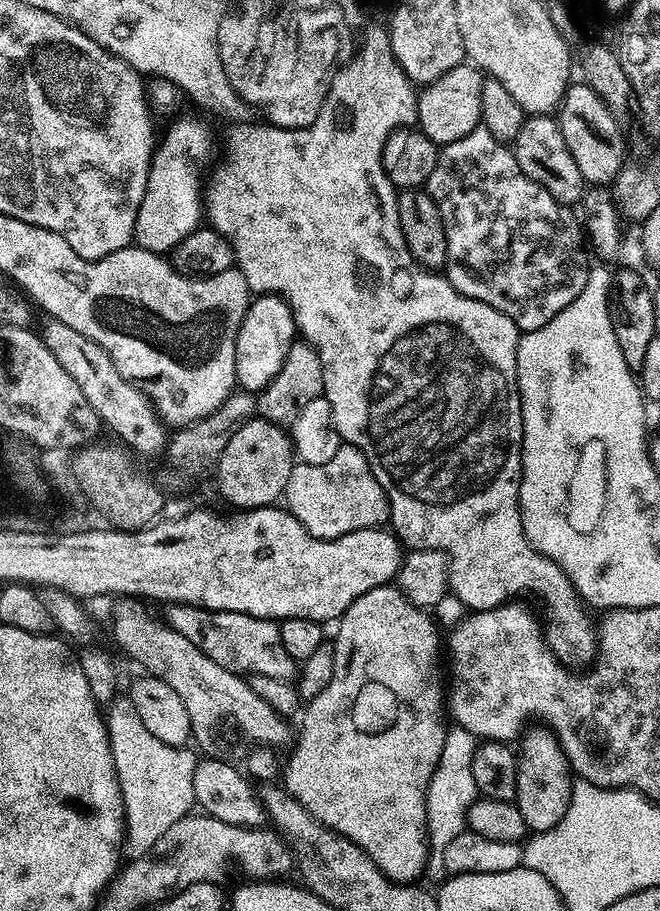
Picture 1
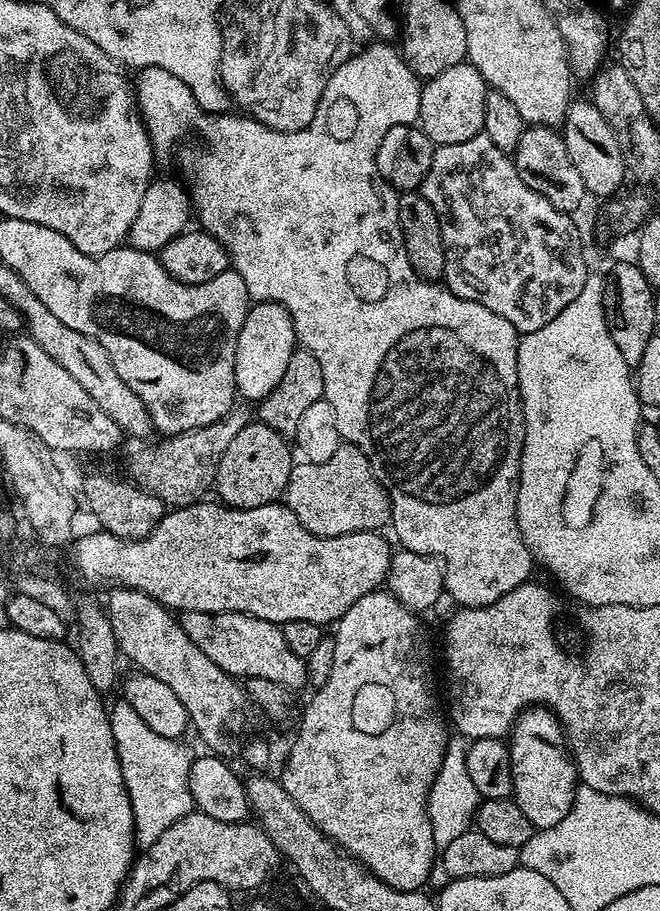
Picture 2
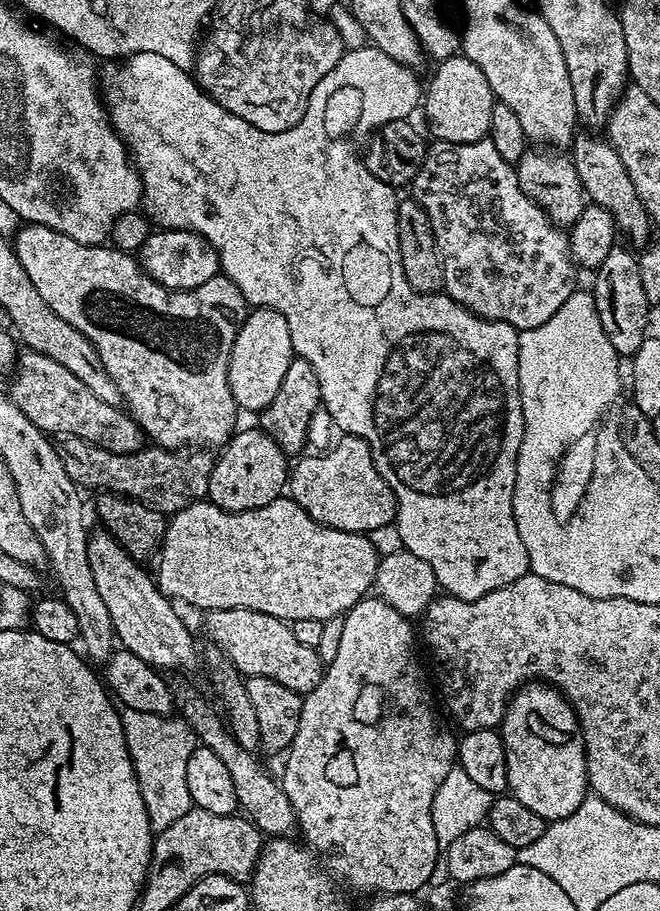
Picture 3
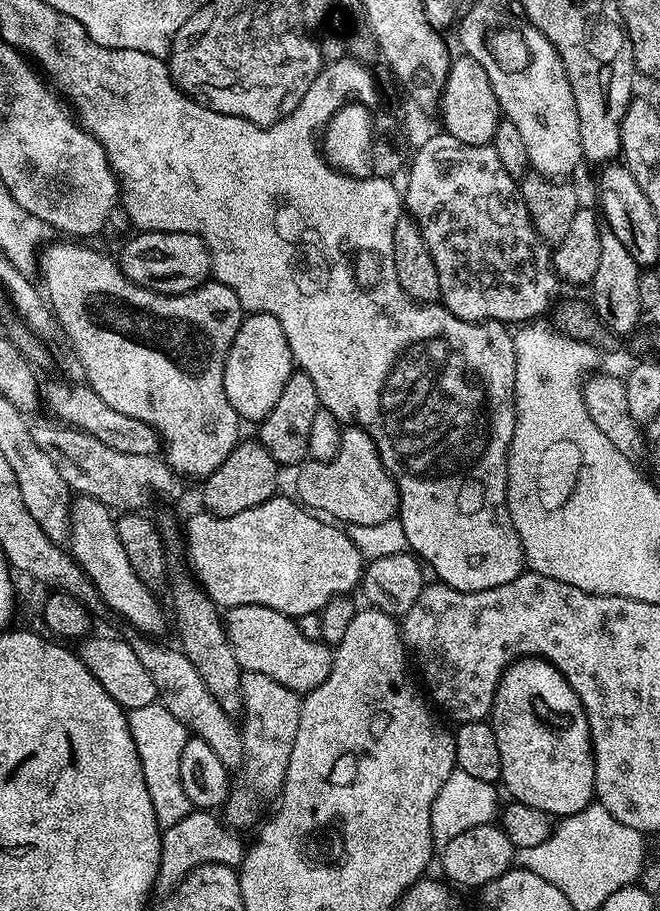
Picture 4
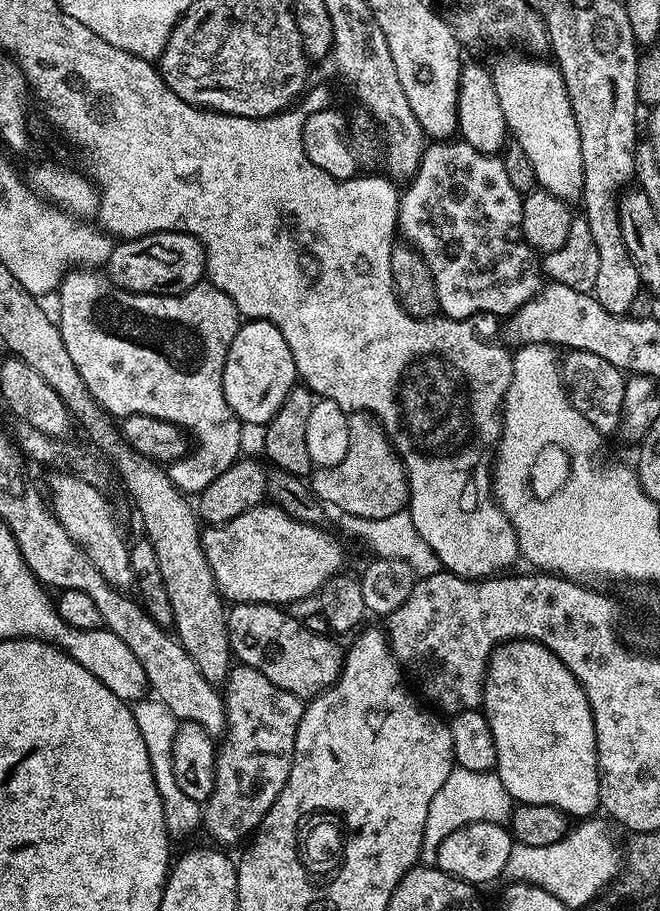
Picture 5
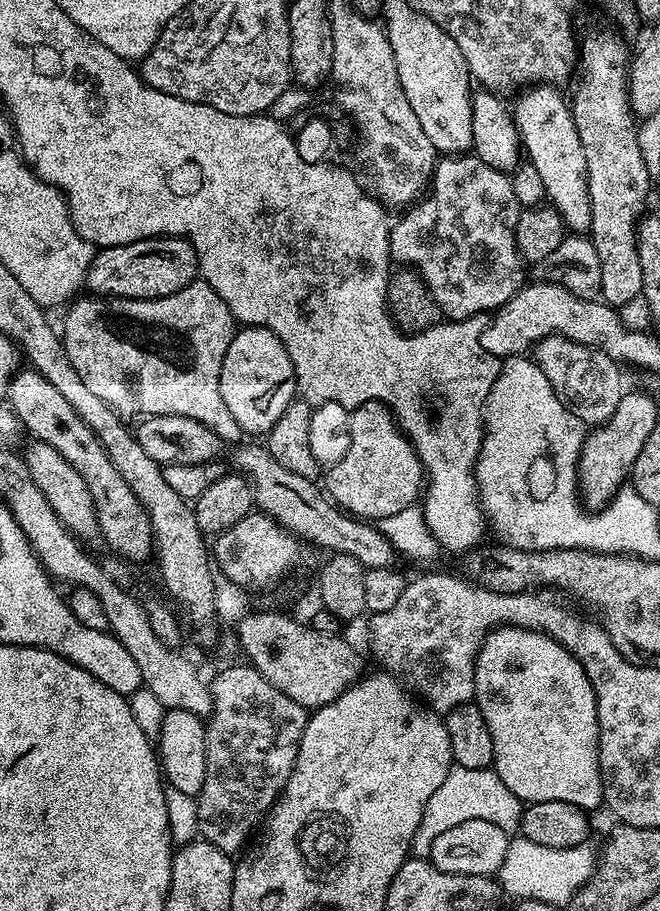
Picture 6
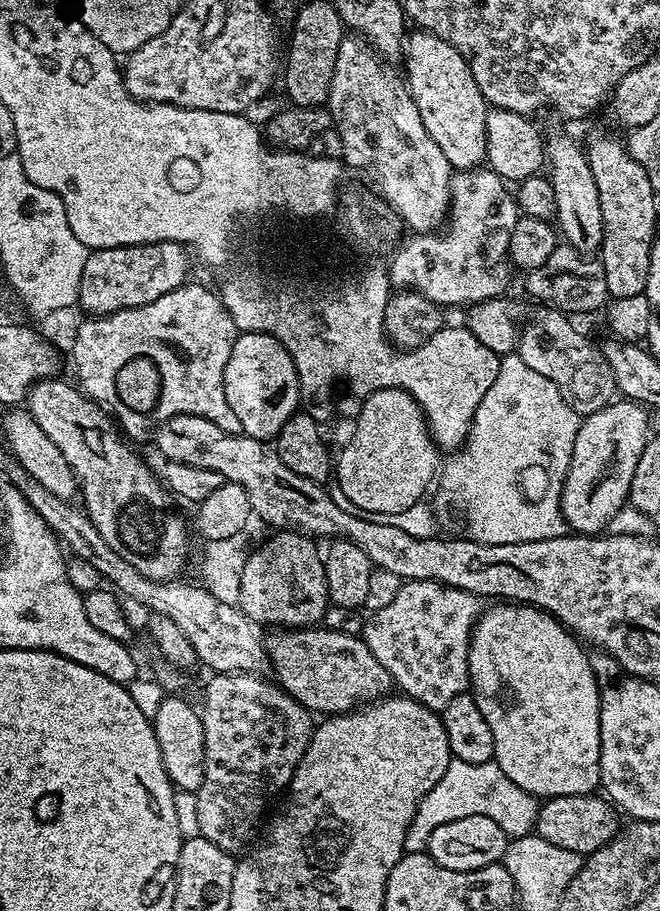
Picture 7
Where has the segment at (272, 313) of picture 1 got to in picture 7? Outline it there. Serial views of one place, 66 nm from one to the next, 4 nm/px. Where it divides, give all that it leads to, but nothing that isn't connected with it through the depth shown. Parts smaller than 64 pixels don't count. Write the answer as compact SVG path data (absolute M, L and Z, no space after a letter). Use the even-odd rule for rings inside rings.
M242 332L233 339L230 359L224 371L226 402L240 423L243 435L265 442L275 441L276 435L301 407L300 379L290 354L270 334Z

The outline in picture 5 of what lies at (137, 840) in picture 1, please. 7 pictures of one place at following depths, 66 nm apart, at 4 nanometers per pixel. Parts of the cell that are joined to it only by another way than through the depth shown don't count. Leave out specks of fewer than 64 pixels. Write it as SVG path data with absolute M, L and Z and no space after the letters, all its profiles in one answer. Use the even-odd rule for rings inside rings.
M145 696L143 699L135 701L131 707L134 720L141 731L142 740L146 743L146 750L150 756L151 769L154 770L155 785L158 786L159 797L162 798L164 824L169 833L186 834L197 828L202 822L202 806L192 798L187 797L174 777L173 768L173 740L177 733L177 726L180 723L176 716L171 713L170 708L161 700L153 696Z

